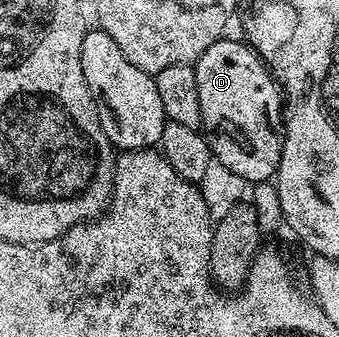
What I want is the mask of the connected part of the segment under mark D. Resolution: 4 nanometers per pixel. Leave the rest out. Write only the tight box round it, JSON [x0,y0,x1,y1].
[193,38,285,182]

